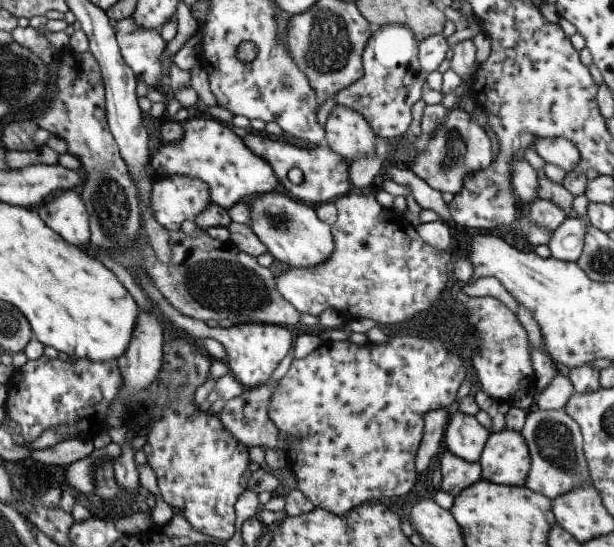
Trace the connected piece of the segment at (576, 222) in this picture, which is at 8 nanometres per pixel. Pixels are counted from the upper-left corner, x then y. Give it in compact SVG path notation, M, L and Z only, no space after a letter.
M575 216L565 219L550 236L550 256L567 262L576 261L582 253L588 224L589 221Z

